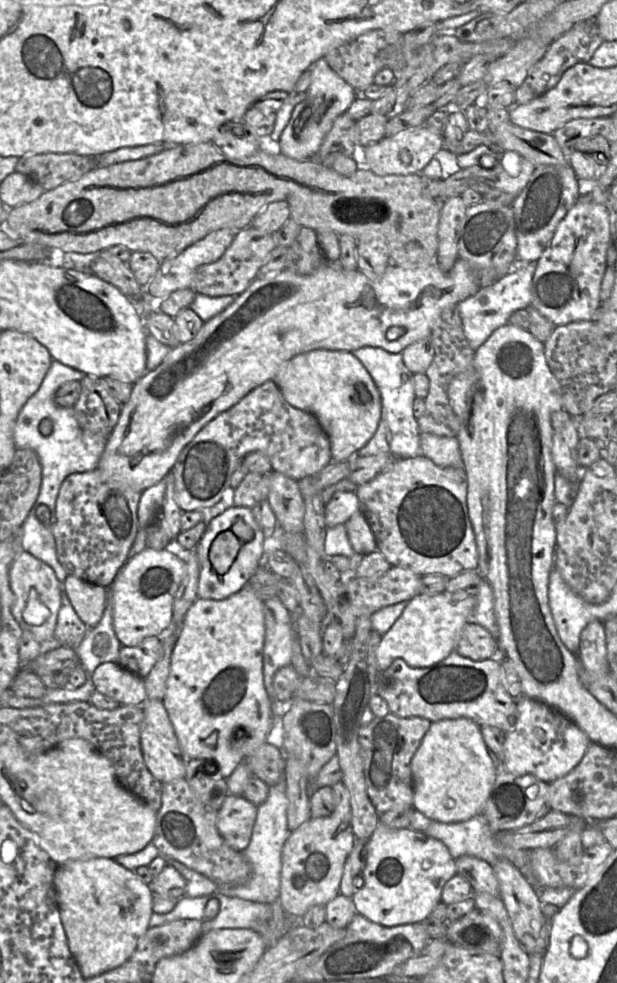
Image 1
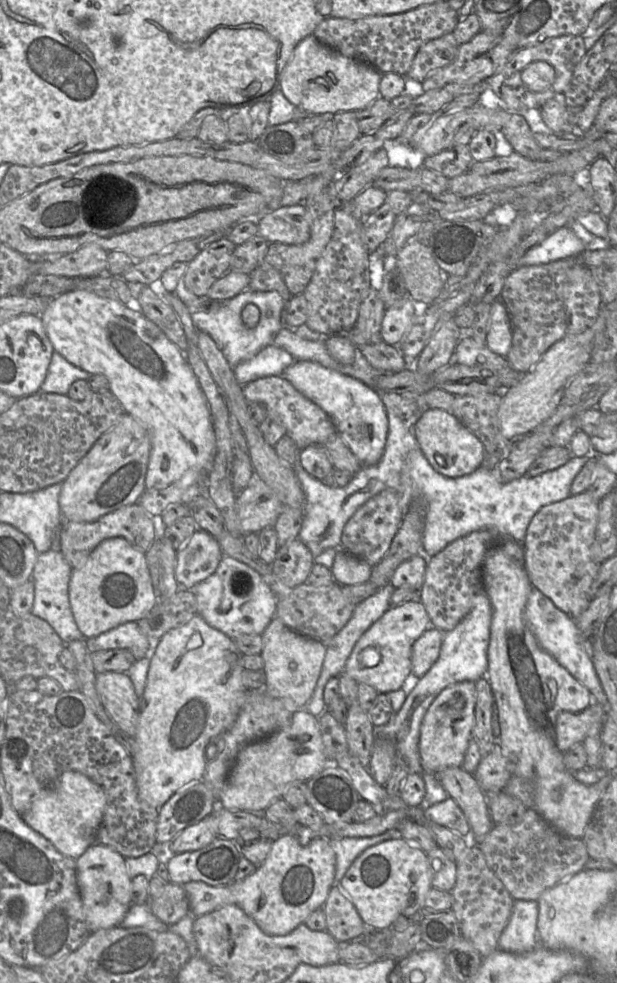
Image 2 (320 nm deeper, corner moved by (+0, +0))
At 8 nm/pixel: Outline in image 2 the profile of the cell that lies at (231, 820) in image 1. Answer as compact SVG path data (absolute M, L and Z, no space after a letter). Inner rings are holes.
M211 813L198 823L182 830L170 843L173 854L202 849L212 843L218 834L218 817Z

